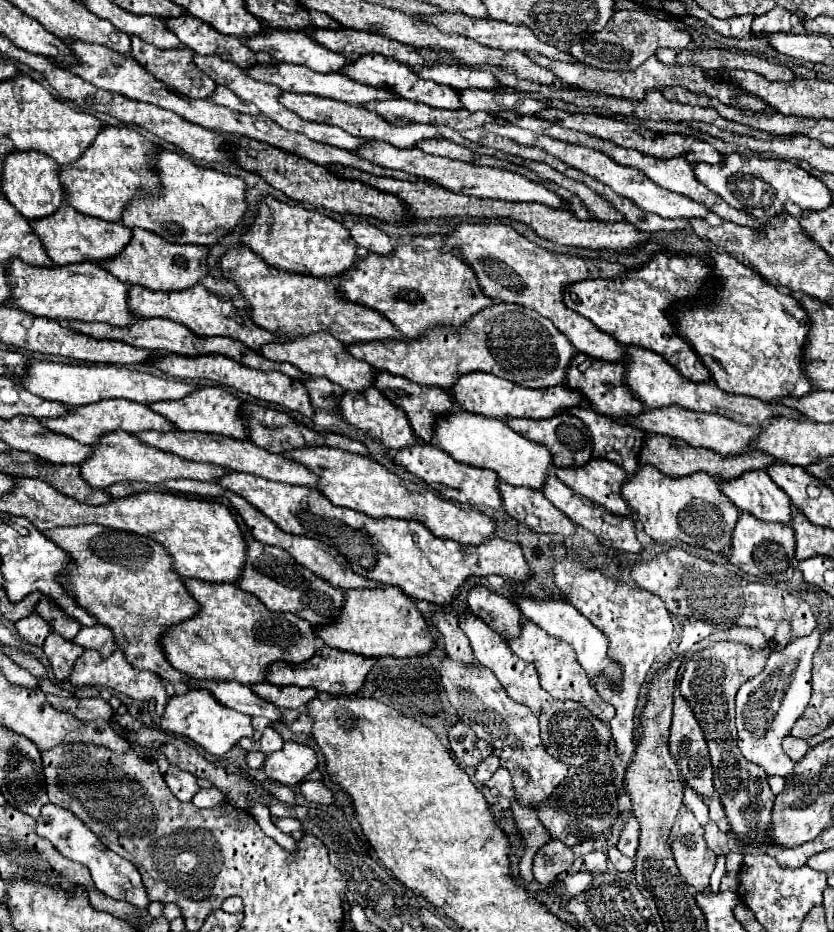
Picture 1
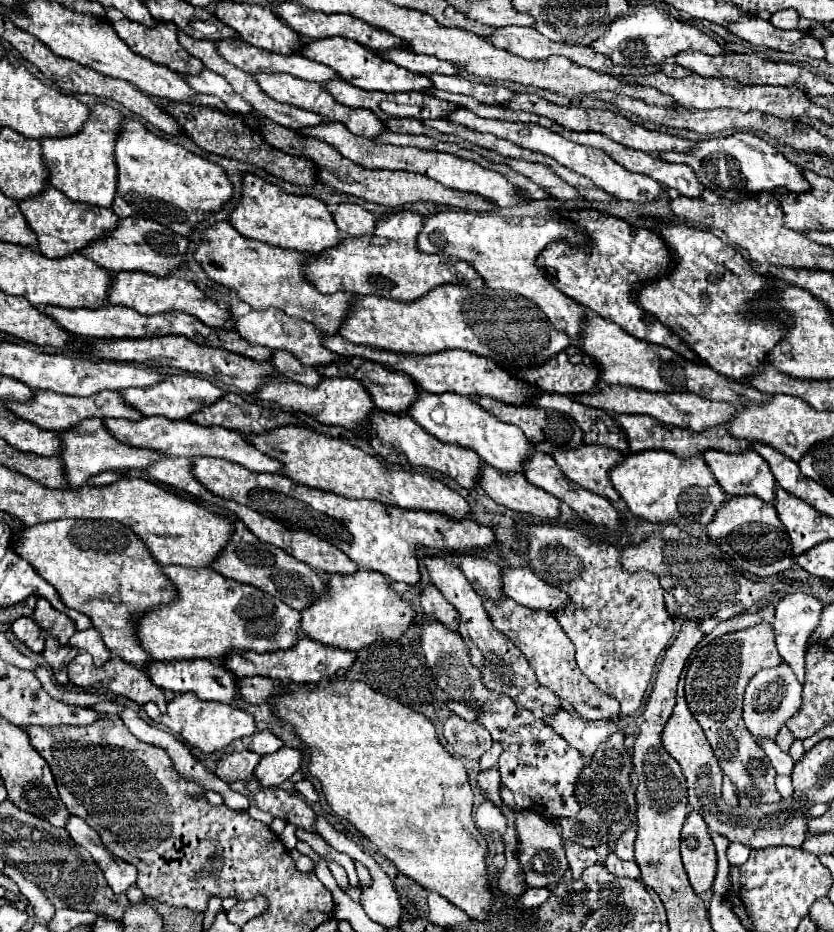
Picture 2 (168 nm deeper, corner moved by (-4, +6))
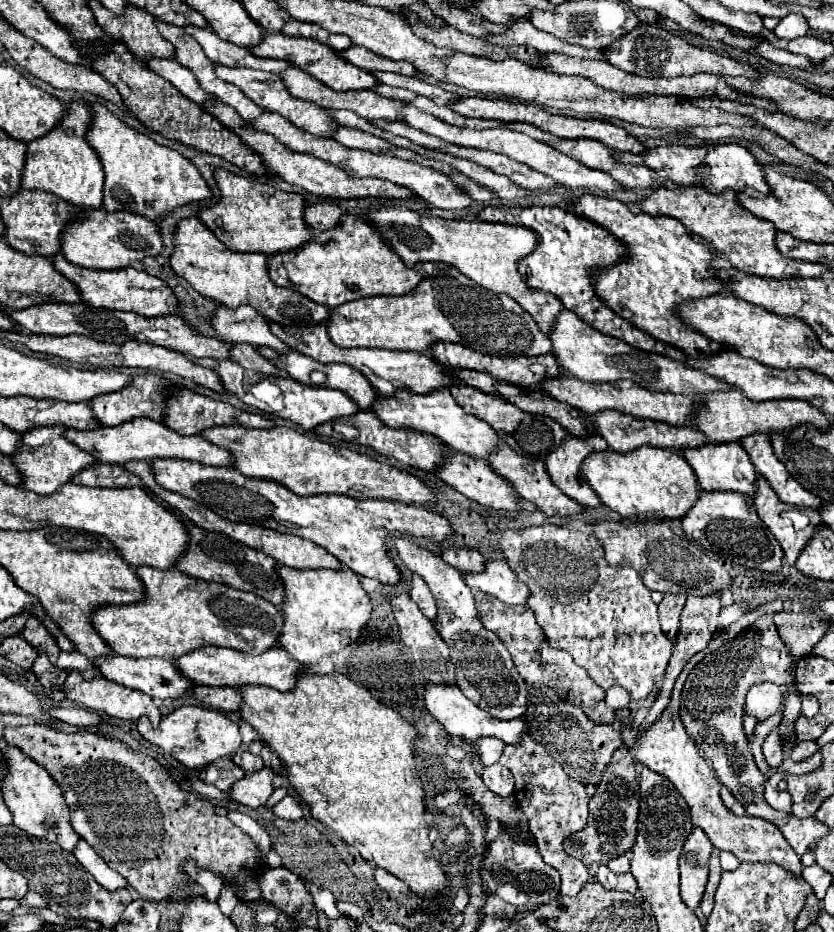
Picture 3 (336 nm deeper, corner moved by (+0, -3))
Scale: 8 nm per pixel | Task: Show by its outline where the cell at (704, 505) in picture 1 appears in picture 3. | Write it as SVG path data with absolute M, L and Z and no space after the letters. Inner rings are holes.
M643 446L639 452L599 452L591 454L581 472L597 496L603 500L605 506L621 514L623 518L635 514L663 514L669 520L683 518L699 500L699 482L693 468L687 460L677 452L667 452L667 448L651 448Z

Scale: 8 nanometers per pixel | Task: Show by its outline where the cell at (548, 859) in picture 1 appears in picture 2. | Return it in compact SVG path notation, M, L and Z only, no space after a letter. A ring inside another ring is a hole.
M509 803L509 807L515 811L515 831L519 839L517 847L517 859L521 863L521 869L525 873L527 887L555 887L565 871L567 871L567 857L563 855L563 841L557 833L555 823L543 819L537 813L531 813L527 809L519 809L515 803Z

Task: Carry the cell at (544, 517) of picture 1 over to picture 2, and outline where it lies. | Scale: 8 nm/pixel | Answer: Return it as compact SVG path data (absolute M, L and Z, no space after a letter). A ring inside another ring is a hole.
M483 463L479 471L479 487L499 505L513 511L523 511L537 515L541 519L553 521L559 517L559 499L547 491L531 485L523 473L517 471L497 471L495 467Z

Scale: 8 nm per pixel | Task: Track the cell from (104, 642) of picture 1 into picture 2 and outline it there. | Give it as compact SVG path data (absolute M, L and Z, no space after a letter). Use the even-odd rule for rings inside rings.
M93 627L87 629L87 631L77 631L77 633L69 639L69 645L75 647L75 649L79 649L79 651L89 653L89 655L93 657L95 667L97 667L97 665L101 667L103 663L107 663L107 661L111 659L111 657L107 655L107 649L103 647L103 639L99 639L99 631L93 631Z

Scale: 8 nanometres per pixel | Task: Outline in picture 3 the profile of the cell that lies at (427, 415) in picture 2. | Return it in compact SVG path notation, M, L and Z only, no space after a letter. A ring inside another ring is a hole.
M449 388L431 392L431 396L415 396L409 392L397 392L395 396L391 396L387 400L379 400L375 404L373 412L391 428L417 430L423 434L431 434L431 436L443 440L449 448L463 452L477 460L487 460L501 442L497 432L487 422L483 422L483 420L463 412L463 408L459 408L459 404L451 396Z

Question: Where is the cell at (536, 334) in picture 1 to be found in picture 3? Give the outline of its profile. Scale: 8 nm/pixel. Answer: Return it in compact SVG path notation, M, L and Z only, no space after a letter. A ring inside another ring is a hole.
M449 268L441 276L425 278L407 296L375 296L331 308L327 332L341 348L385 348L401 352L427 352L439 342L463 344L471 350L503 358L537 358L553 352L535 320L509 296L481 288L459 270Z

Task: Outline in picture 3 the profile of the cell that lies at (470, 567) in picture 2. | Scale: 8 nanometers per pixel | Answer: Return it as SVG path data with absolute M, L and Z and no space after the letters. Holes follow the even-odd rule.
M445 548L443 560L459 572L483 572L485 558L473 548Z

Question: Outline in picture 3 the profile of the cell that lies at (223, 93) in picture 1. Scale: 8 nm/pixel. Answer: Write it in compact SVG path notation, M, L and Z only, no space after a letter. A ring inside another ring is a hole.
M153 58L153 60L149 60L147 66L155 74L159 74L167 82L171 82L189 100L193 100L197 104L205 104L207 100L211 100L211 96L207 96L203 92L203 88L199 88L199 82L195 80L195 76L191 76L191 72L187 72L187 68L183 68L179 62L175 62L175 60L163 60L163 58L155 60Z

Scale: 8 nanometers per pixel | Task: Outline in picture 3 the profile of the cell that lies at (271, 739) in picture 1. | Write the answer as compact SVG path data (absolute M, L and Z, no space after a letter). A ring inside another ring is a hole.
M237 752L237 754L233 756L233 762L239 764L245 772L255 772L255 770L261 770L261 768L263 768L261 756L251 754L251 752Z

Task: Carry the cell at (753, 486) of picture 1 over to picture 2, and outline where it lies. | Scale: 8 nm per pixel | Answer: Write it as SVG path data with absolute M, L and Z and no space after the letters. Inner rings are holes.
M705 451L703 459L711 473L715 475L719 487L729 495L755 495L765 503L773 503L775 477L765 459L757 451L725 453L725 451Z

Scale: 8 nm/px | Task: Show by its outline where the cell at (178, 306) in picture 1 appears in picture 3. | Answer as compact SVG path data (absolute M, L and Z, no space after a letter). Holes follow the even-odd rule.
M63 254L53 258L55 268L67 276L83 294L83 300L89 306L95 308L109 308L109 310L123 310L123 312L135 312L141 314L145 318L155 318L155 316L167 316L167 314L181 314L179 308L179 300L175 298L173 290L159 278L143 272L143 270L135 270L135 268L121 268L121 270L111 270L111 272L103 272L103 270L89 270L89 268L79 268L75 264L69 264Z

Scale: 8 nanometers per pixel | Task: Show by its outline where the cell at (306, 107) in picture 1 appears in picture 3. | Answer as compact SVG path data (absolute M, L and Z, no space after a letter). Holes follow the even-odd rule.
M215 66L215 74L221 80L235 84L247 98L251 98L263 110L277 112L283 118L287 118L289 122L293 122L295 126L299 126L315 136L329 136L331 138L339 130L339 124L335 124L335 120L327 120L325 108L319 108L317 104L311 104L305 100L295 100L295 96L291 96L287 92L287 86L283 84L283 78L279 74L267 74L267 72L259 72L259 70L251 70L251 68L227 68L227 66Z

